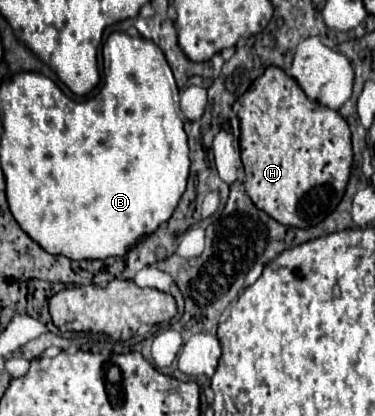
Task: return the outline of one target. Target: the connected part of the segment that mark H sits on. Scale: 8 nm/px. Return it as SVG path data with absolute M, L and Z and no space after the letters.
M267 67L265 73L253 81L249 91L237 99L235 107L241 121L239 145L247 175L245 189L251 201L283 225L311 227L321 223L339 205L349 181L353 153L347 121L337 111L307 99L295 79L279 67Z

